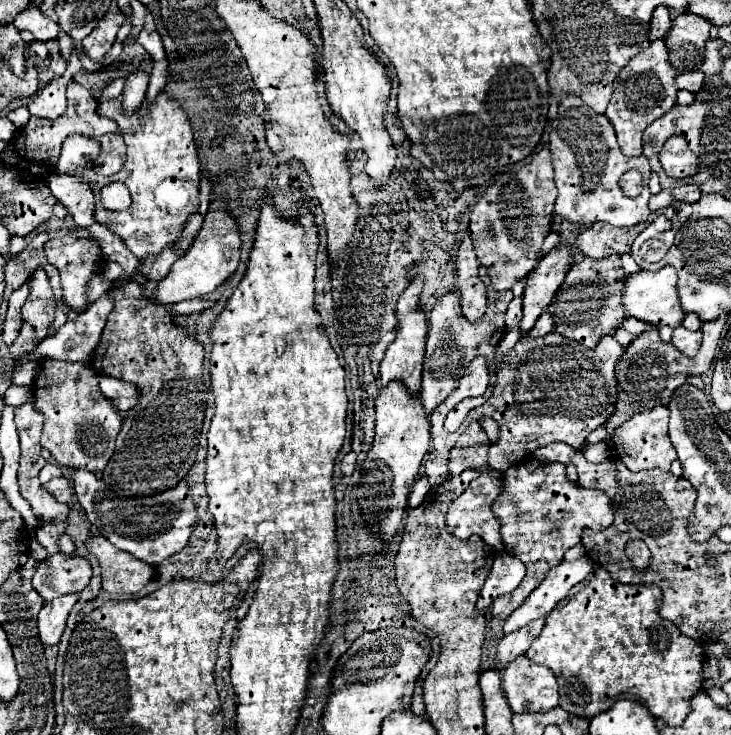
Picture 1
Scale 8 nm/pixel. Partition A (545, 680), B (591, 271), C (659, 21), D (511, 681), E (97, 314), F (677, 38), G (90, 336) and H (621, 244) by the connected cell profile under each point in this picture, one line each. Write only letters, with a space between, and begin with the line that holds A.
A D
B
C
E G
F
H

